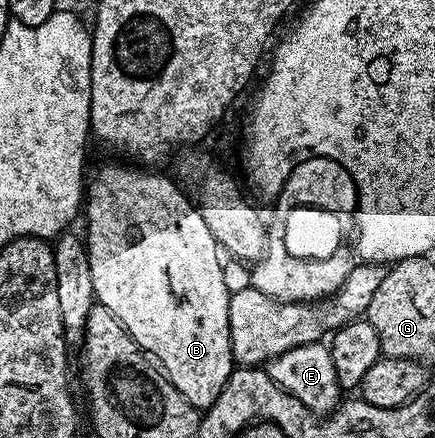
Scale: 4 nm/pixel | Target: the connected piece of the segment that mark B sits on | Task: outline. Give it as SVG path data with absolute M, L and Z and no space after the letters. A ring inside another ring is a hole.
M105 164L92 176L87 184L87 203L83 208L83 216L89 219L89 236L87 235L87 247L89 250L89 261L91 262L91 286L96 303L102 304L131 334L131 338L141 348L142 352L148 354L159 365L165 377L199 410L208 410L219 398L219 390L227 386L227 378L233 373L235 361L231 350L231 334L229 333L229 293L225 284L225 268L221 264L222 253L219 251L217 240L207 230L207 222L203 222L203 214L197 209L196 204L183 191L182 185L172 175L164 176L157 170L146 170L141 166L129 166L124 168L121 164Z

